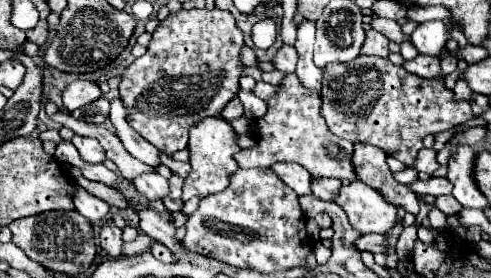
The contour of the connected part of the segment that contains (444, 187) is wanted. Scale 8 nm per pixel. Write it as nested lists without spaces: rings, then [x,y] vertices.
[[[432,176],[430,180],[416,180],[414,184],[410,184],[410,188],[416,194],[432,194],[432,196],[440,196],[440,194],[452,194],[452,182],[448,178],[436,178]]]

